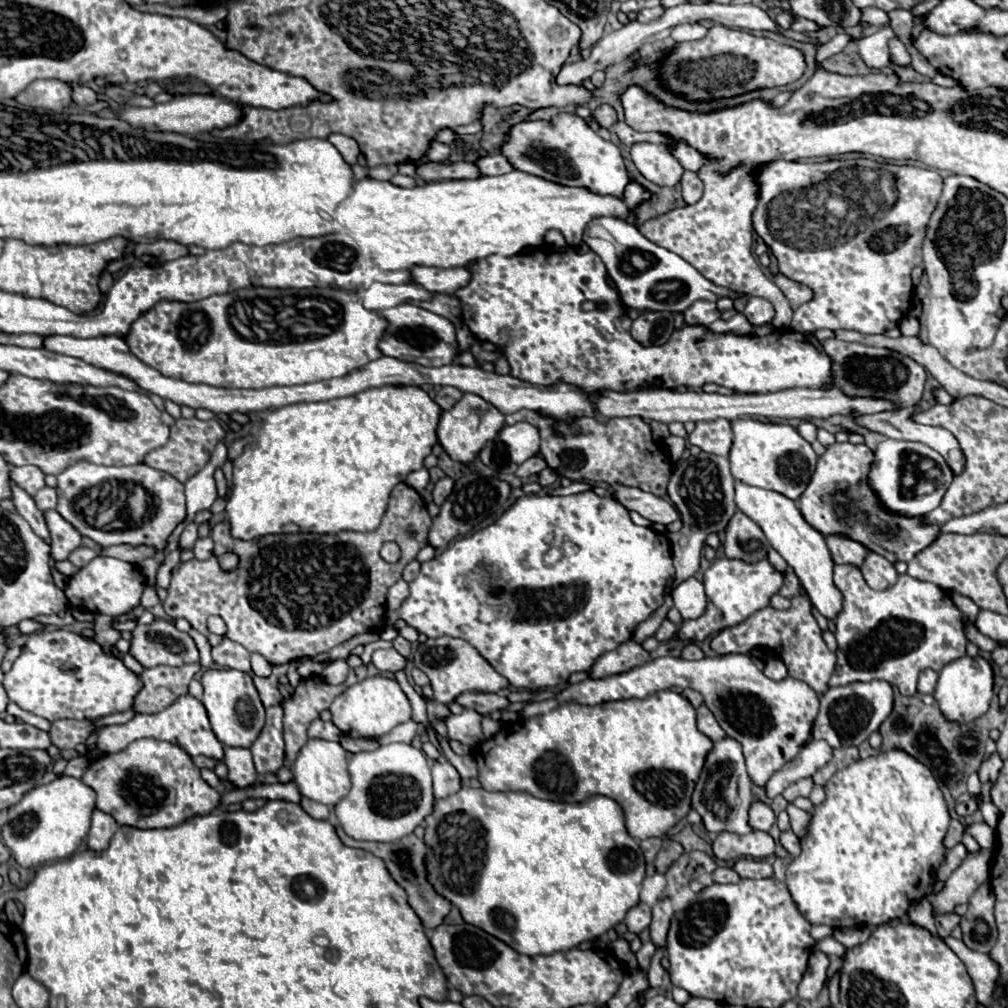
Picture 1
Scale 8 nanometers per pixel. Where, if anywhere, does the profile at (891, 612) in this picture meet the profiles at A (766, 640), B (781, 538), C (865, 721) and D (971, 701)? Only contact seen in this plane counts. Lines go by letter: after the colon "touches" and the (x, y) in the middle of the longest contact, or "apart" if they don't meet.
A: touches (833, 671)
B: touches (840, 591)
C: touches (865, 681)
D: touches (951, 660)

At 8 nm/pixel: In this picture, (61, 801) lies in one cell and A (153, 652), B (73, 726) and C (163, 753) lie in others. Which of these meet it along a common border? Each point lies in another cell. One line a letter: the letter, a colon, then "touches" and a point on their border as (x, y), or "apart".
A: apart
B: apart
C: touches (92, 789)

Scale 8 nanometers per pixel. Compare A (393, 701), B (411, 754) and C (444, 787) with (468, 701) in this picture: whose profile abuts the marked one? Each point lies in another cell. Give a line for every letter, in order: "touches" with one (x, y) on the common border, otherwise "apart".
A: apart
B: apart
C: apart

